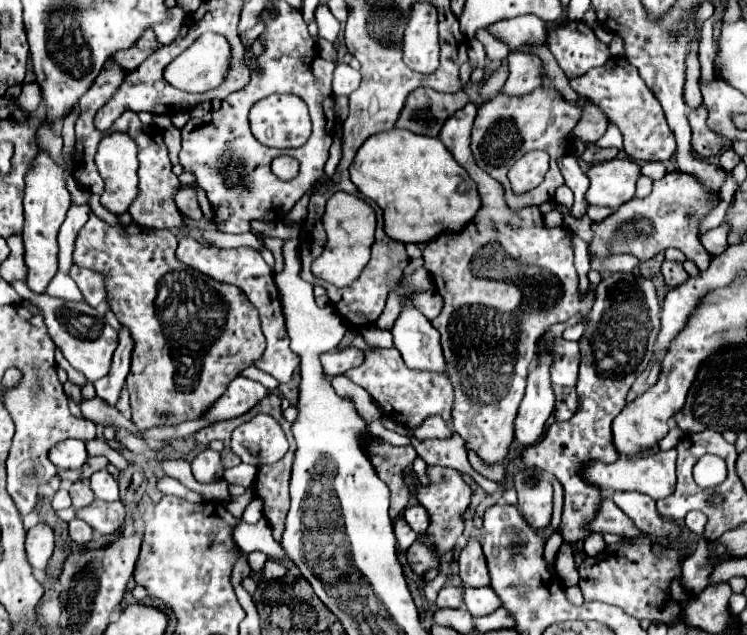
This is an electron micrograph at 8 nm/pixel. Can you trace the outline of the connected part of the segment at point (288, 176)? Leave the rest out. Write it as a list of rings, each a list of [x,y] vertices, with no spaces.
[[[279,156],[279,158],[273,160],[271,170],[273,170],[273,174],[279,180],[285,180],[287,182],[287,180],[293,180],[299,174],[299,164],[297,164],[297,160],[293,160],[289,156]]]

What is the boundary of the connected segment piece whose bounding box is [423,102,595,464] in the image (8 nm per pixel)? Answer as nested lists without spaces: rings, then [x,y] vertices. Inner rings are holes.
[[[471,102],[465,104],[449,120],[445,120],[439,132],[439,140],[453,154],[453,158],[461,162],[461,166],[477,184],[481,196],[481,210],[461,230],[441,232],[433,244],[427,244],[423,248],[423,258],[425,270],[431,274],[435,288],[445,302],[441,314],[431,324],[441,334],[443,356],[447,360],[447,374],[455,388],[455,402],[451,412],[453,430],[465,438],[467,448],[475,450],[481,460],[485,460],[487,464],[501,464],[505,462],[509,446],[513,442],[513,420],[517,416],[519,402],[525,394],[525,380],[529,374],[529,366],[535,360],[535,346],[539,338],[557,322],[567,322],[571,316],[577,314],[585,318],[593,308],[595,290],[589,290],[585,294],[579,290],[579,278],[573,266],[571,234],[563,228],[547,230],[543,214],[539,212],[537,206],[511,212],[505,206],[501,184],[489,178],[489,174],[485,174],[473,162],[469,140],[475,114],[477,108]],[[491,246],[499,248],[499,252],[505,254],[489,254]]]

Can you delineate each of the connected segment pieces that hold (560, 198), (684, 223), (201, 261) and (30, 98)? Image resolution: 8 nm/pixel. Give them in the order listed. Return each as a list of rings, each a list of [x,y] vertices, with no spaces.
[[[563,184],[563,186],[559,186],[557,192],[555,192],[555,200],[557,200],[557,204],[563,204],[563,206],[571,208],[571,206],[573,206],[573,192]]]
[[[671,172],[665,174],[661,180],[653,182],[653,192],[639,200],[633,198],[625,202],[625,206],[617,208],[617,212],[605,218],[601,224],[593,224],[593,240],[589,242],[589,254],[595,258],[609,258],[615,254],[629,252],[639,260],[649,260],[661,250],[677,248],[681,250],[699,270],[709,268],[711,256],[703,248],[699,236],[695,240],[695,228],[699,220],[707,216],[719,204],[717,196],[711,196],[697,180],[687,174]]]
[[[181,238],[177,246],[177,260],[191,266],[193,270],[199,270],[201,274],[207,274],[209,278],[225,284],[233,284],[245,292],[249,302],[259,310],[263,334],[267,338],[267,348],[263,356],[255,362],[255,366],[267,374],[271,374],[279,384],[285,384],[291,380],[295,368],[299,366],[299,358],[293,354],[289,348],[289,336],[287,336],[287,326],[285,326],[285,316],[281,310],[281,300],[277,294],[277,286],[273,282],[273,272],[265,264],[259,252],[249,250],[249,248],[237,248],[237,250],[223,250],[223,248],[209,248],[201,246],[193,238]]]
[[[31,82],[31,84],[23,84],[21,88],[23,88],[23,92],[21,92],[21,96],[17,98],[17,102],[21,104],[23,110],[35,112],[35,110],[39,108],[39,104],[41,104],[41,90],[39,90],[39,84],[37,84],[37,82]]]

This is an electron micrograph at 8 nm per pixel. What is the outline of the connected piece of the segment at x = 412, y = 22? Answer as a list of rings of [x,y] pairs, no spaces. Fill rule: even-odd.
[[[413,2],[401,42],[403,60],[411,70],[431,74],[439,68],[437,24],[435,6],[429,2]]]

